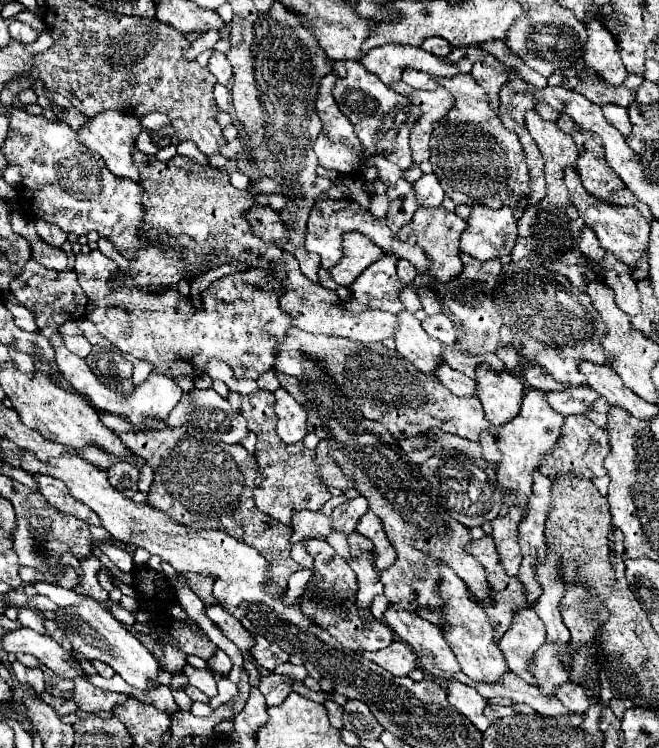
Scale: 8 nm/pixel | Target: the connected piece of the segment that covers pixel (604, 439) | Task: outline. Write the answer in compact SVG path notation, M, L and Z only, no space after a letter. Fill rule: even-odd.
M569 415L565 417L565 425L553 453L545 459L545 465L541 465L539 471L549 479L555 479L559 475L573 475L573 477L587 477L587 479L603 477L607 474L604 460L609 455L609 449L611 445L609 445L607 429L595 425L585 415Z

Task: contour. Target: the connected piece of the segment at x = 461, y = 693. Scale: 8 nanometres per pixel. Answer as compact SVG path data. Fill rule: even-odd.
M449 681L449 703L463 713L479 731L485 731L489 727L489 721L483 715L483 709L487 701L469 685L463 685L459 681Z

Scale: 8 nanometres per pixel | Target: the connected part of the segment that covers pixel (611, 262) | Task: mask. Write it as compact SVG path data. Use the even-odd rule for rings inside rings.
M605 253L605 257L599 263L603 277L603 283L615 291L615 303L623 313L629 317L635 317L639 313L639 291L635 287L635 281L631 279L631 269L615 259L613 253Z

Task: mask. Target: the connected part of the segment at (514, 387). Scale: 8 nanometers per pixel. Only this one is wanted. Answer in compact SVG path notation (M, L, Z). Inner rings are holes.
M477 365L477 399L483 403L485 419L495 427L517 417L525 393L523 383L511 371L495 371L491 365Z

